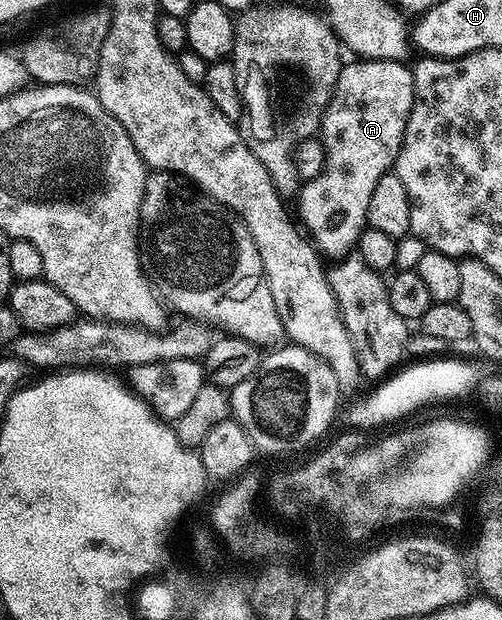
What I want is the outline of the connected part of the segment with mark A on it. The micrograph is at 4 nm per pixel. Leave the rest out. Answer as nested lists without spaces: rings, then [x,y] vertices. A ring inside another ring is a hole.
[[[348,61],[340,72],[331,102],[323,114],[321,123],[321,145],[325,155],[323,171],[316,178],[306,179],[297,192],[299,218],[303,221],[302,229],[309,235],[310,241],[328,259],[331,257],[331,260],[338,260],[352,253],[359,245],[361,232],[368,229],[367,213],[373,188],[377,188],[377,180],[381,180],[381,176],[392,173],[403,143],[407,121],[415,103],[415,75],[408,67],[406,70],[403,62],[351,61],[355,62]]]

